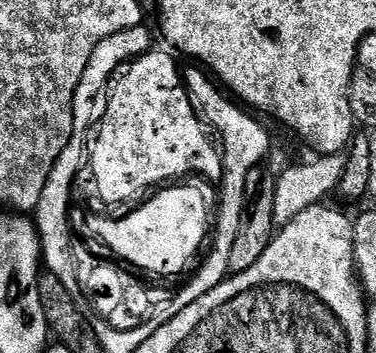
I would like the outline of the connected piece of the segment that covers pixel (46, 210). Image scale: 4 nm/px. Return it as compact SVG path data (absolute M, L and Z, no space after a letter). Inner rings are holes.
M139 25L133 29L124 29L123 32L117 32L113 36L107 37L98 44L95 52L92 53L91 60L88 61L87 69L83 72L83 79L80 80L79 88L75 92L75 100L72 102L72 122L73 139L63 148L59 160L55 160L55 168L51 168L51 176L47 176L47 184L43 188L43 196L39 196L39 204L35 211L36 224L45 222L49 226L61 226L61 214L66 207L68 191L72 190L72 181L75 180L75 172L78 170L78 159L81 157L81 133L87 124L94 123L101 114L104 101L102 93L106 84L116 75L117 70L125 63L133 61L149 52L153 46L152 31L146 25ZM145 34L145 38L141 38ZM145 42L145 46L141 46Z

